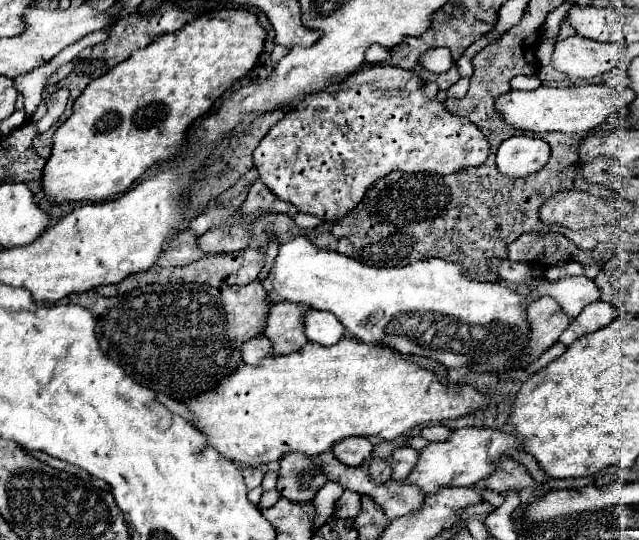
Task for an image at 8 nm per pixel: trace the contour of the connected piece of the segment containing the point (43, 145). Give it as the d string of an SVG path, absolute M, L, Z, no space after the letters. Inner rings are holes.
M55 124L49 132L37 134L35 140L33 140L33 146L31 146L31 148L33 148L41 158L49 158L49 154L51 154L51 134L53 134L55 128L57 128L57 124Z

